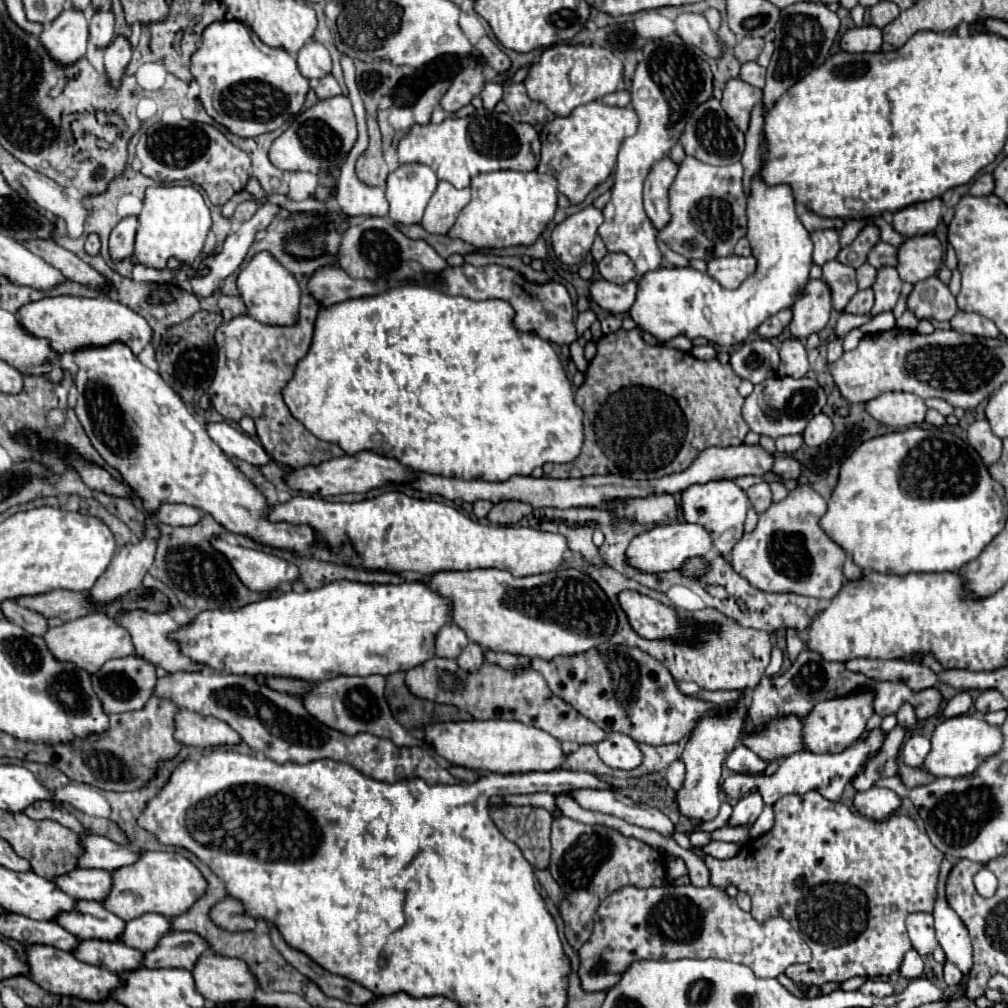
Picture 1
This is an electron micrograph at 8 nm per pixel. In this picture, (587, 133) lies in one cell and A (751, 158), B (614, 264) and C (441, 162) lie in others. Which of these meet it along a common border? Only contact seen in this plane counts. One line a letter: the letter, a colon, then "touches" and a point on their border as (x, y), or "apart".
A: apart
B: apart
C: touches (541, 148)

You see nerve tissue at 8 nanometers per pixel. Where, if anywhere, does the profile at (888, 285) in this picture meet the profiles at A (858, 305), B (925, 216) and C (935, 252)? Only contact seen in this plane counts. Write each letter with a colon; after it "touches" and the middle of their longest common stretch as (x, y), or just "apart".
A: touches (873, 300)
B: apart
C: touches (899, 275)

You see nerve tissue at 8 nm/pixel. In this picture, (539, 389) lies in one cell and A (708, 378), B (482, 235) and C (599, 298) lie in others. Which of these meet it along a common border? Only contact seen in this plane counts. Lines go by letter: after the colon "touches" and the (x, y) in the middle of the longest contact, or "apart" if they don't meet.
A: touches (583, 434)
B: apart
C: apart

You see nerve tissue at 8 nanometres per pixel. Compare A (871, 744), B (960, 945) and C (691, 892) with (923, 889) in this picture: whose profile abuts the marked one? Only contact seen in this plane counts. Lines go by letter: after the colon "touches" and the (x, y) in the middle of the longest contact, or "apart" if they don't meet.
A: touches (805, 793)
B: touches (936, 885)
C: touches (794, 929)

